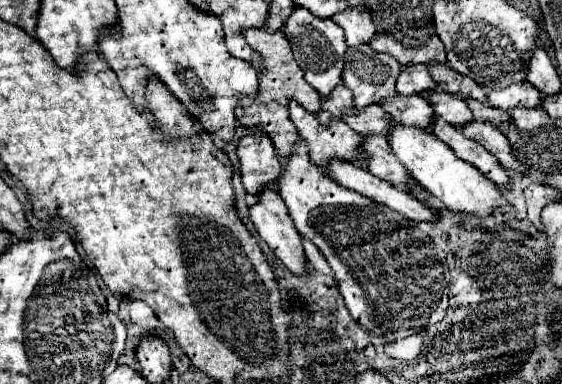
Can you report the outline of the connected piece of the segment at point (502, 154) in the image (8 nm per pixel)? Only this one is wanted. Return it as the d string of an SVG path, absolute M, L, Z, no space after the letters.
M471 120L469 124L461 126L461 132L471 138L471 140L477 140L481 146L485 146L487 152L491 152L503 168L511 168L511 170L517 170L517 172L525 172L525 166L519 164L515 160L515 156L511 154L511 146L509 146L509 140L489 122L481 122L481 120Z

